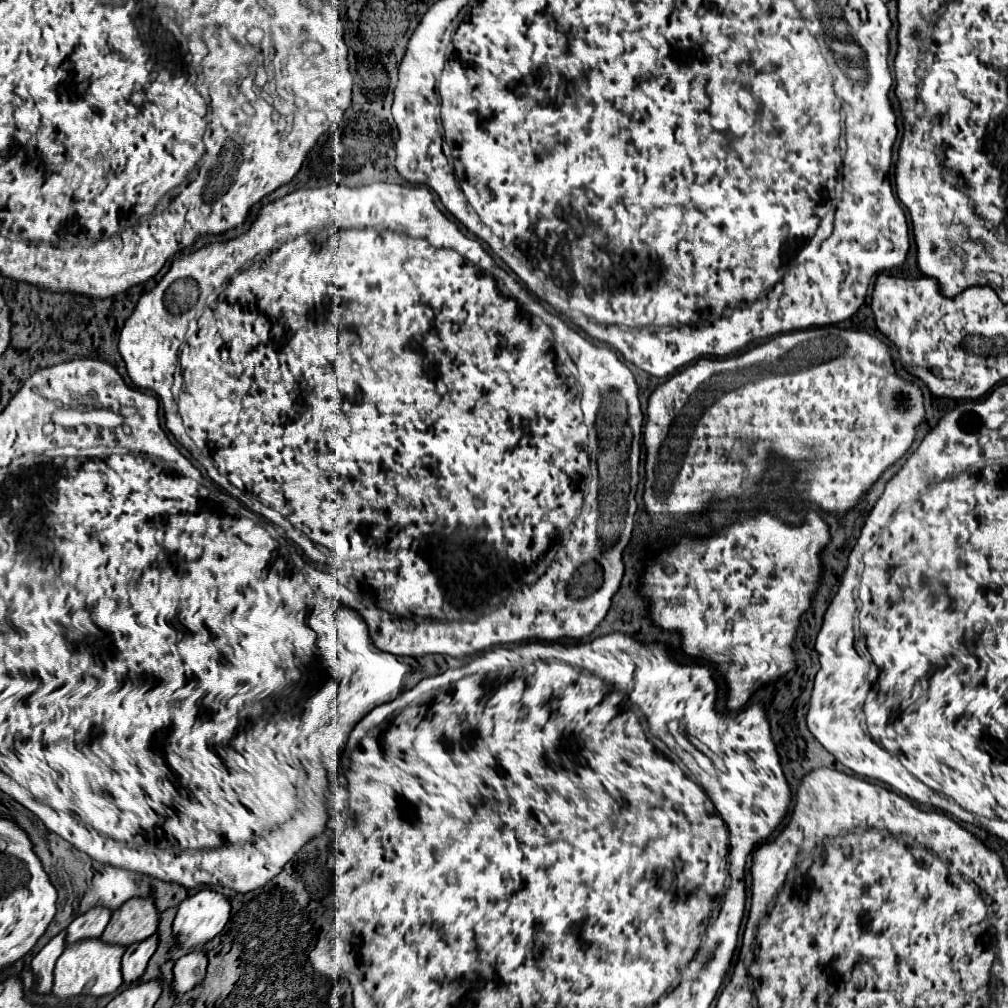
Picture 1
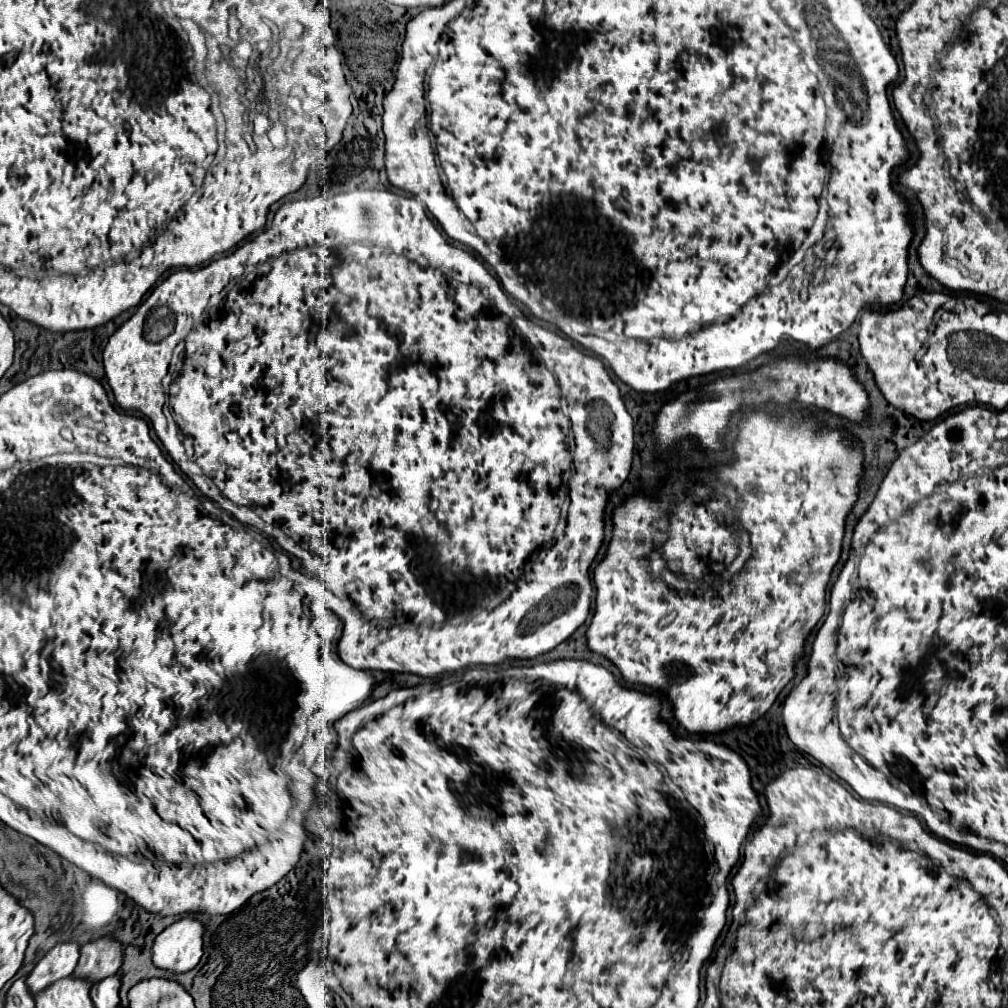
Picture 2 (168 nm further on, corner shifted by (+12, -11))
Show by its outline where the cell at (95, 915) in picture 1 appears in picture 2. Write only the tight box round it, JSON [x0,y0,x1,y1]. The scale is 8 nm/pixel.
[27,941,81,995]

